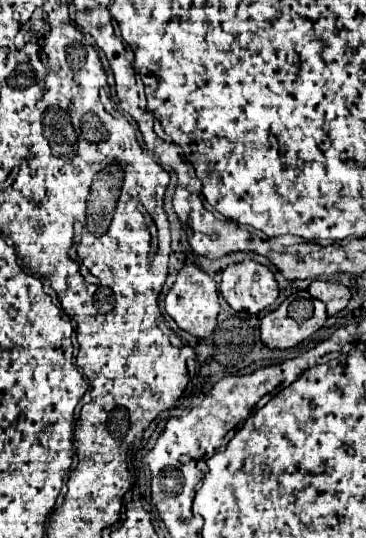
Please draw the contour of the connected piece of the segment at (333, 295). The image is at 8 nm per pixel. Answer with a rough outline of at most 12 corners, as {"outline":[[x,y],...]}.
{"outline":[[312,281],[308,293],[336,315],[350,301],[350,289]]}

